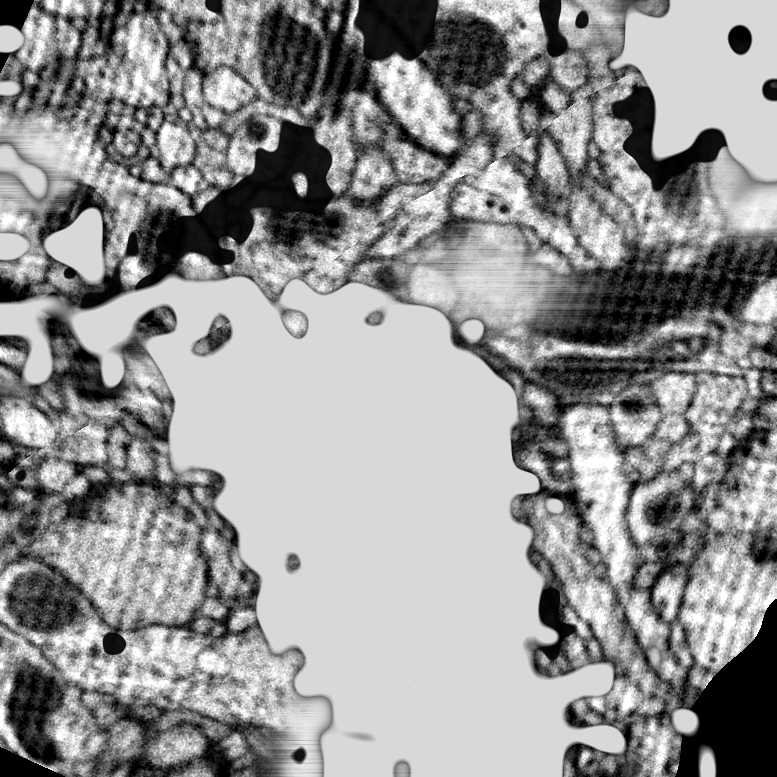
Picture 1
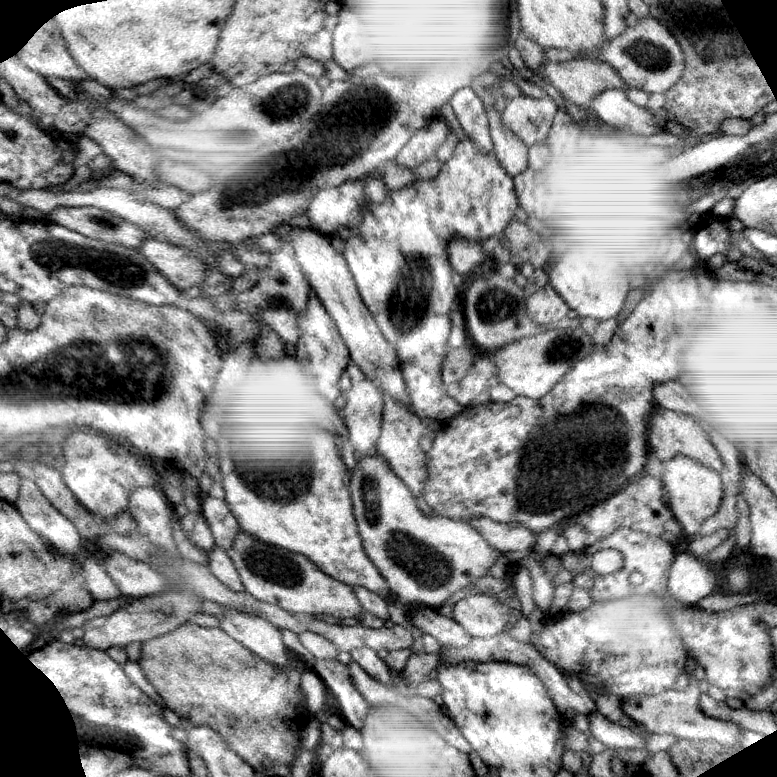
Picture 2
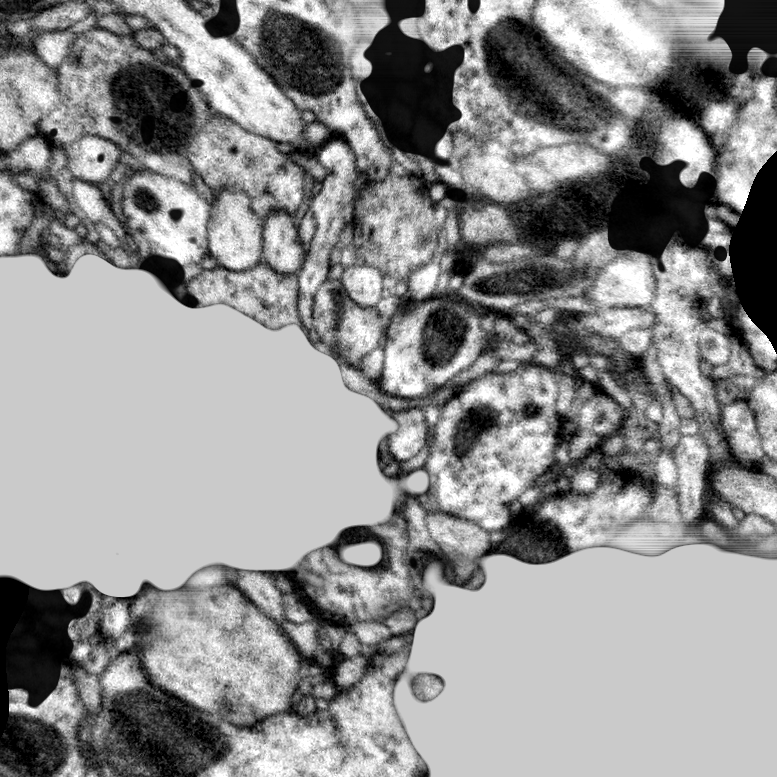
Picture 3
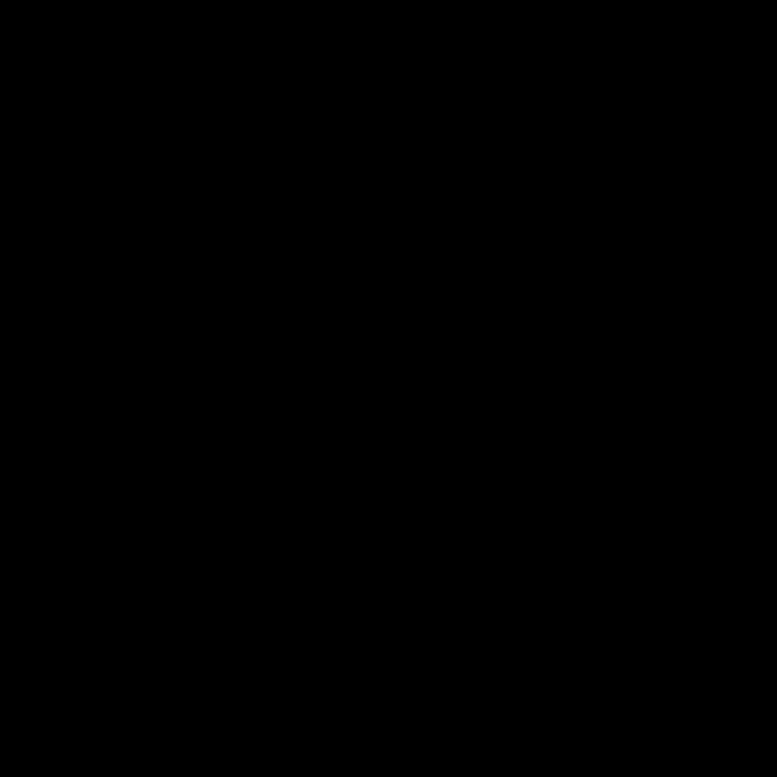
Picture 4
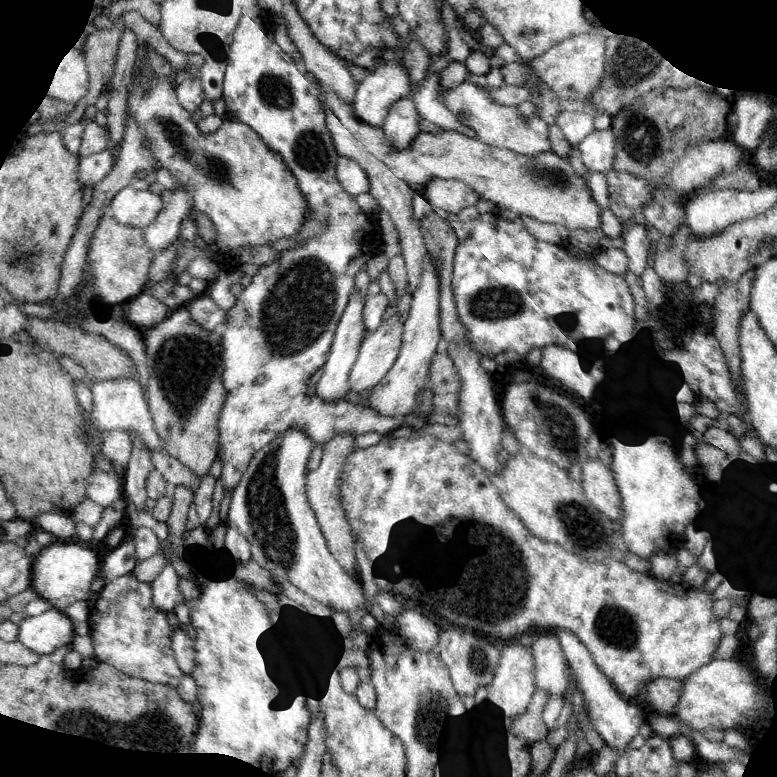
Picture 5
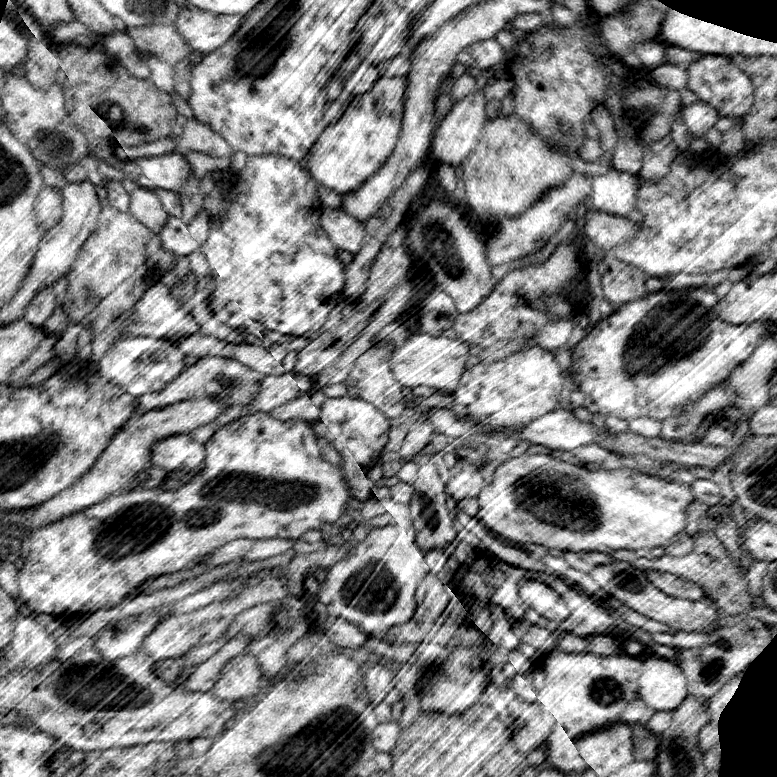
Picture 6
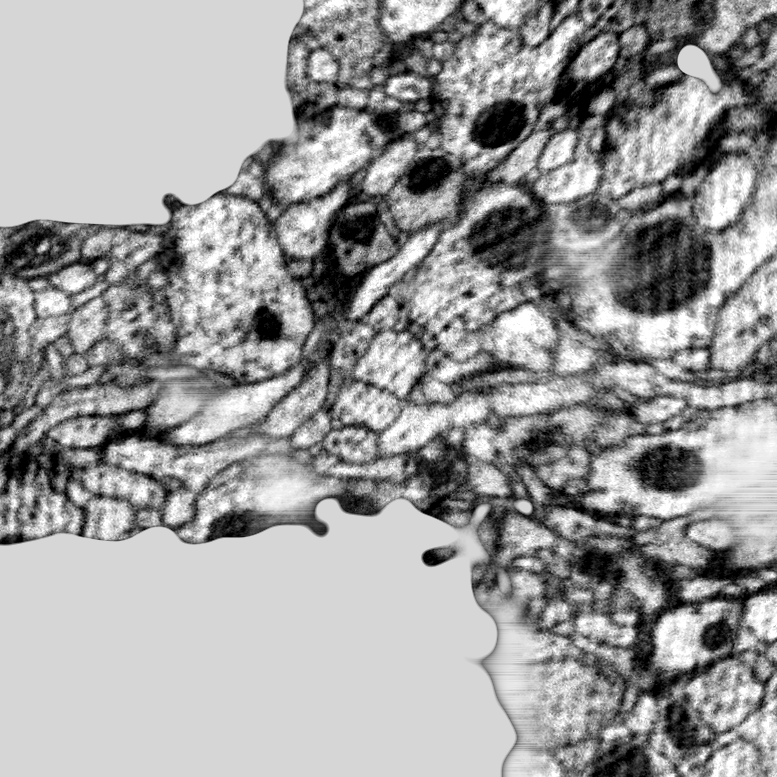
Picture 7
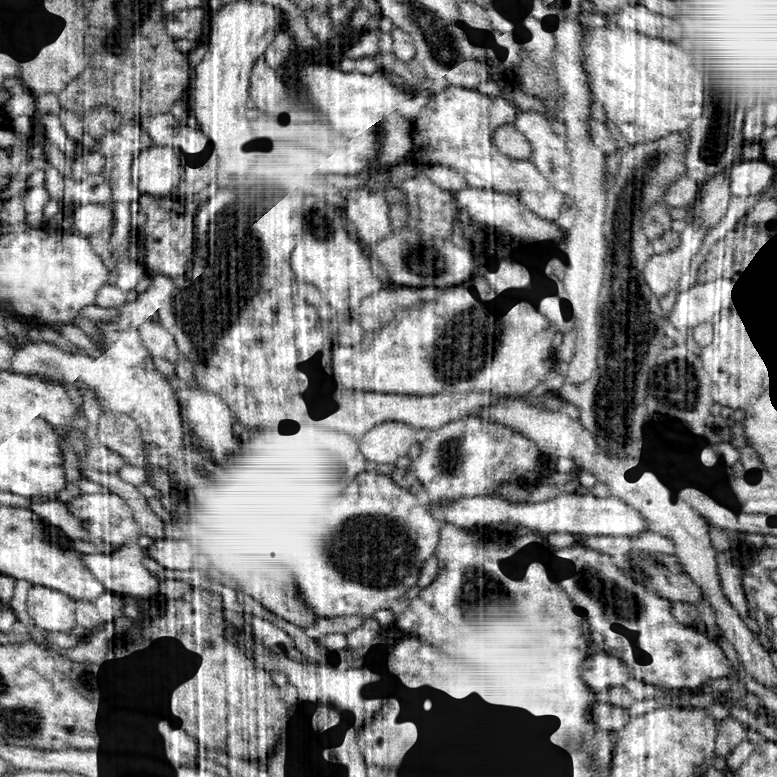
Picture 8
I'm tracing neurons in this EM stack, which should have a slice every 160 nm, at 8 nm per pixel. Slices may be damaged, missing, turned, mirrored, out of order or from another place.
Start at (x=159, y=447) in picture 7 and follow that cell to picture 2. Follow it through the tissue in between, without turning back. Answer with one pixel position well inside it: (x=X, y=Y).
(x=177, y=173)

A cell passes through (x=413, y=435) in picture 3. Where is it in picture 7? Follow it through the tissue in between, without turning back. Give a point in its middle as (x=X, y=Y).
(x=354, y=403)

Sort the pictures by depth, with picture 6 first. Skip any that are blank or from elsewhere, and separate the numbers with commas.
6, 7, 5, 2, 8, 1, 3

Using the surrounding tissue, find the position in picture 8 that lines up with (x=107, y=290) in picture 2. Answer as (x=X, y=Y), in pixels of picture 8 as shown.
(x=566, y=593)

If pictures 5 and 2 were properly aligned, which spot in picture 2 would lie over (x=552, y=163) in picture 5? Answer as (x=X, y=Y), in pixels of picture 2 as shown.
(x=347, y=98)

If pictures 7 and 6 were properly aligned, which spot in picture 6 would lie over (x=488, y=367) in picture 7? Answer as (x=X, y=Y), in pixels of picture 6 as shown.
(x=490, y=396)

